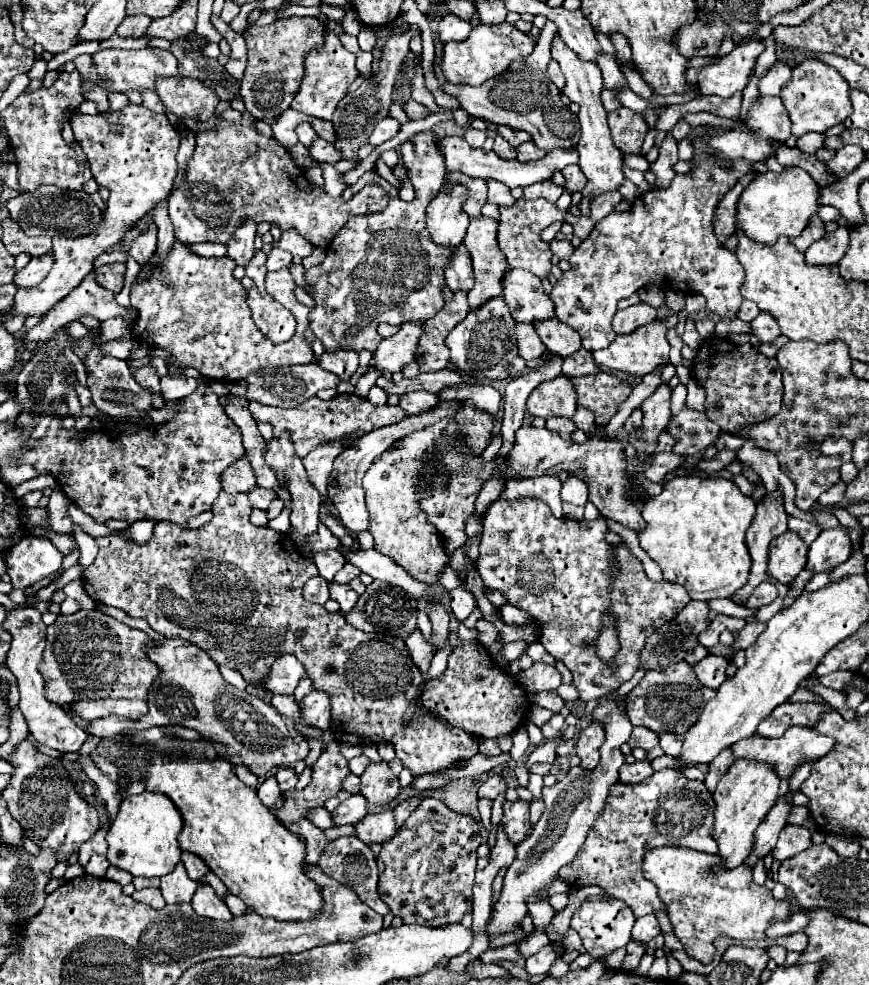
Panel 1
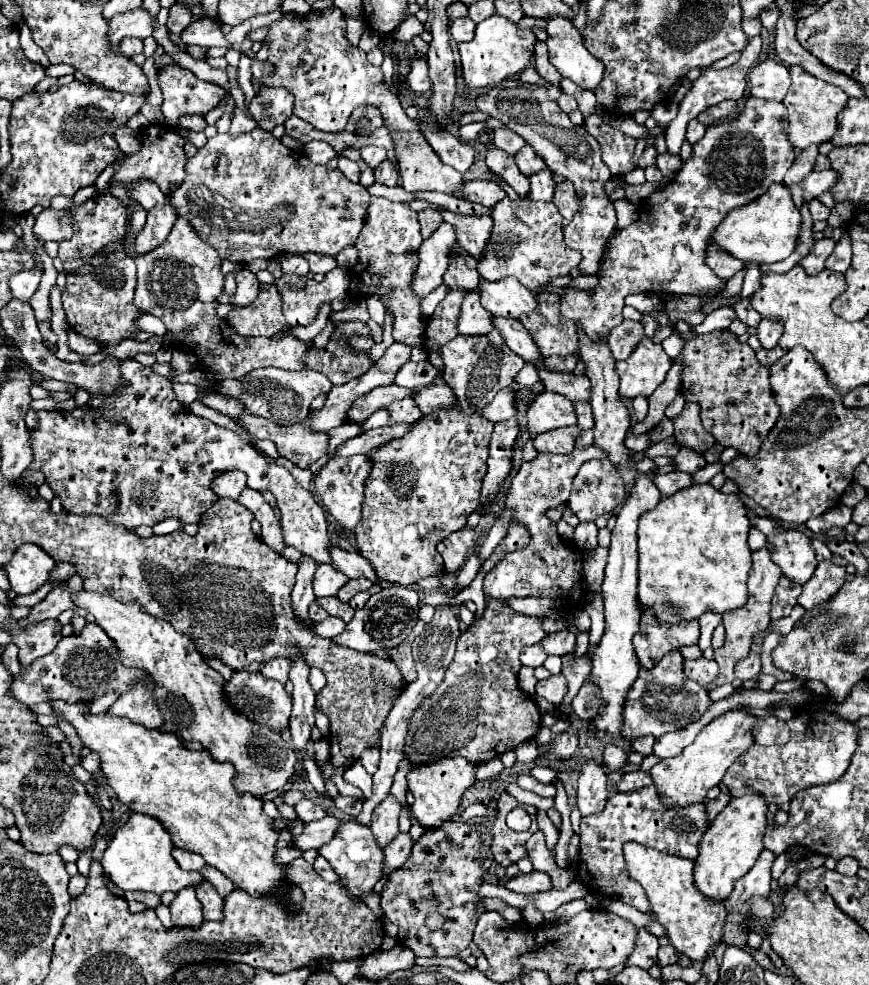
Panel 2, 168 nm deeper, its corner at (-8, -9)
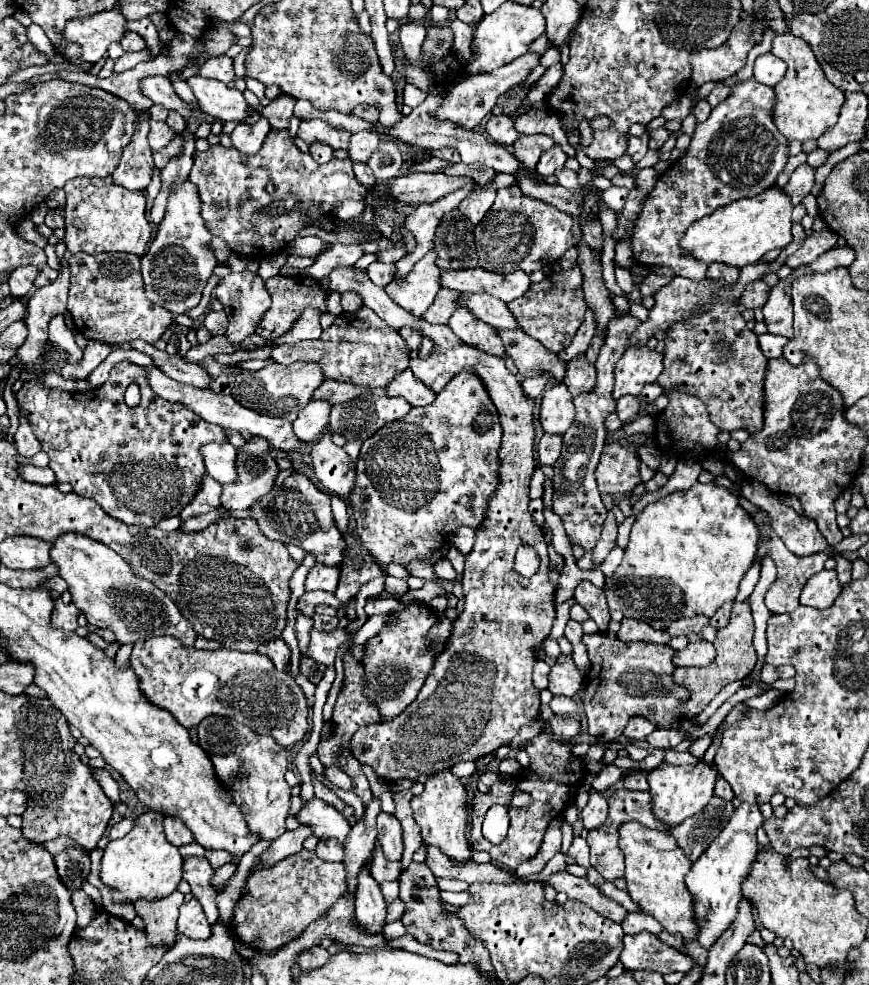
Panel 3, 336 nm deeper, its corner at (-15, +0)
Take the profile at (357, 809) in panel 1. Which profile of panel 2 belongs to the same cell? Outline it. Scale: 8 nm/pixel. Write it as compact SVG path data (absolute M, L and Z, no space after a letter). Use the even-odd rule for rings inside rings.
M326 816L322 820L308 822L304 826L304 832L300 834L300 840L294 842L294 846L302 848L302 850L310 850L310 848L318 850L322 844L328 844L334 838L340 824L342 824L342 820L334 818L334 816Z

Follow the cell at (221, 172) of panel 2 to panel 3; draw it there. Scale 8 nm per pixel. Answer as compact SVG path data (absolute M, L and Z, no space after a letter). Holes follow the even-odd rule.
M279 131L279 135L267 135L259 155L253 157L239 155L233 151L233 147L225 149L223 145L209 147L205 153L195 151L189 179L199 187L201 217L207 231L215 237L221 237L231 247L231 251L249 257L267 257L285 249L295 239L297 231L313 225L319 215L323 215L323 205L325 215L329 215L331 209L339 205L339 201L359 201L367 195L367 189L355 179L349 159L331 159L329 163L319 165L311 159L309 153L301 153L297 149L287 131Z

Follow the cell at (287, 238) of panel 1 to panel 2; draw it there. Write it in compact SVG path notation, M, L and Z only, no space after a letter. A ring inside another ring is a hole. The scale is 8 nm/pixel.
M306 252L306 254L300 254L300 256L304 256L304 258L308 260L308 264L310 264L310 272L312 272L312 274L316 274L316 272L320 272L320 274L328 274L330 270L334 270L334 268L338 266L336 258L330 258L330 256L324 256L324 254L312 254L312 252Z

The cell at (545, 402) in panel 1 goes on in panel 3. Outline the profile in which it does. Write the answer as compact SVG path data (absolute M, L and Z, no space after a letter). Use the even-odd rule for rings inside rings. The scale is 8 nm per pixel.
M555 383L553 387L545 389L541 401L541 415L539 421L545 433L559 433L563 435L571 427L573 409L573 395L563 387L563 383Z

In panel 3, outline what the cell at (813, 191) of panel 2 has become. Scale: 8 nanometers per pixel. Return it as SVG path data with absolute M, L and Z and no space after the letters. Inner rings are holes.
M807 163L795 169L795 173L791 175L789 183L783 187L783 191L791 197L793 205L801 203L803 197L811 191L811 187L813 187L813 175L815 175L815 171Z

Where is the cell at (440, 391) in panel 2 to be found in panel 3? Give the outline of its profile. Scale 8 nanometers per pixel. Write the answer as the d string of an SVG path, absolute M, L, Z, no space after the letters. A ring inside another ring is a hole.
M409 369L397 373L395 379L387 383L385 391L387 391L385 395L389 397L403 397L411 405L421 405L421 407L429 405L435 399L435 393L427 391L427 387L423 387L423 383L419 383L419 379L415 379L415 375L411 375Z

